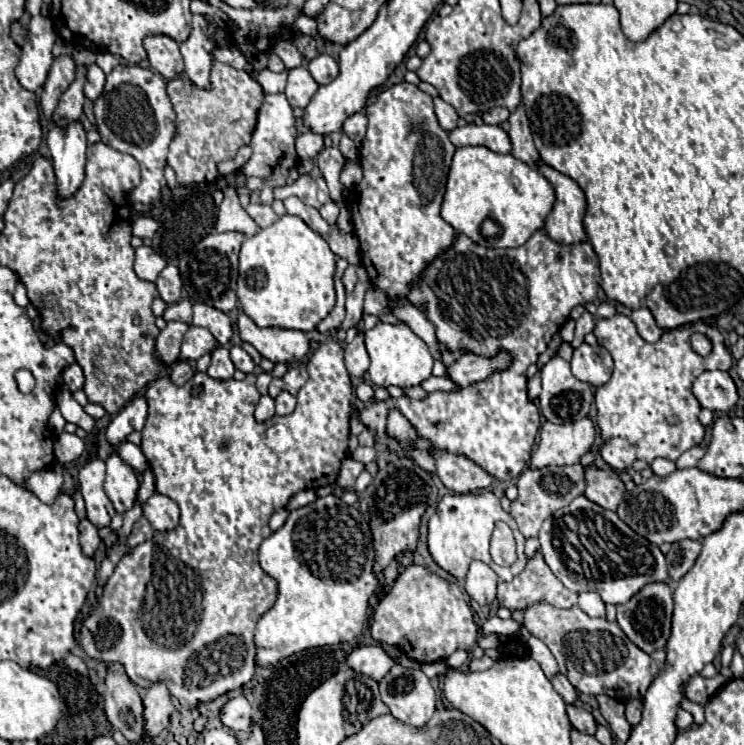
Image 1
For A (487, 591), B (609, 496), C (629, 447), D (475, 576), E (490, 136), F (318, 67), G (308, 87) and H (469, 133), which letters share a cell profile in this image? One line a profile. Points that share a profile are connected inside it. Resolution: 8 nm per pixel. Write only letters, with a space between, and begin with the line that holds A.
A D
B
C
E H
F
G

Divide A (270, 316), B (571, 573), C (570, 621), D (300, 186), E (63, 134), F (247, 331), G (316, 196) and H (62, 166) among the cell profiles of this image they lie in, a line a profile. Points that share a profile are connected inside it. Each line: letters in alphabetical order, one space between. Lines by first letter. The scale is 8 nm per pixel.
A
B
C
D G
E H
F

